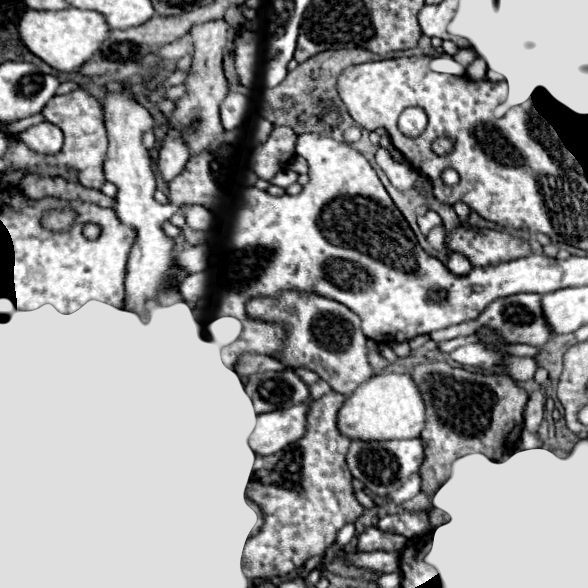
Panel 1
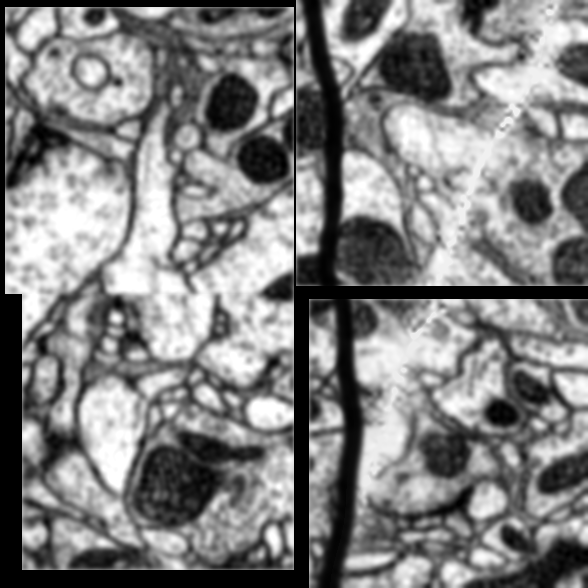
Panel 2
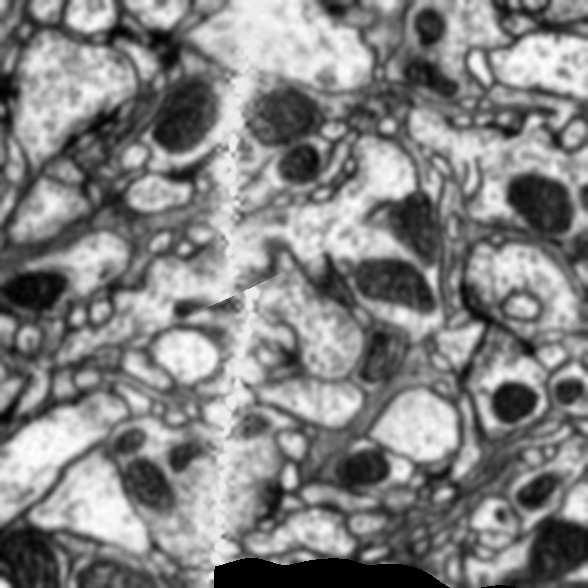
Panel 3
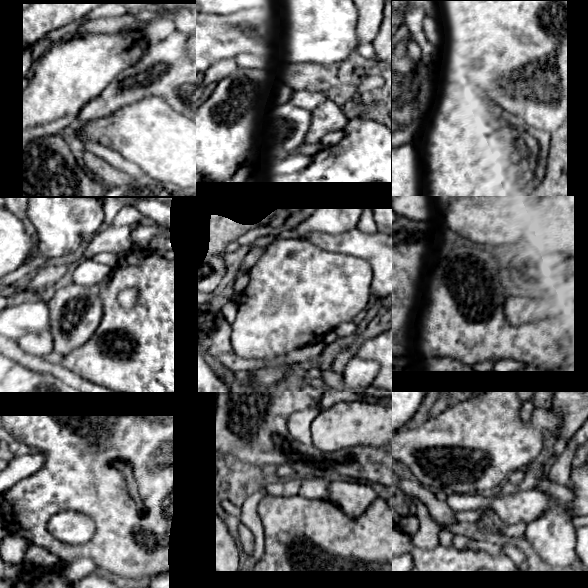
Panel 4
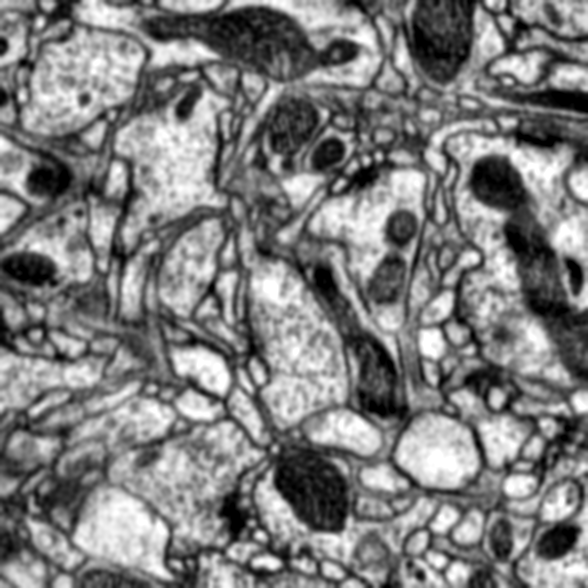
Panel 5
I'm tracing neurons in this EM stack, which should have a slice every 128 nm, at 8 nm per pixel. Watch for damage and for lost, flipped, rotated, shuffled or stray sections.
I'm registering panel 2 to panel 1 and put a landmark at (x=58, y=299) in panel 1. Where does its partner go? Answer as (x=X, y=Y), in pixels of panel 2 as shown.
(x=58, y=231)

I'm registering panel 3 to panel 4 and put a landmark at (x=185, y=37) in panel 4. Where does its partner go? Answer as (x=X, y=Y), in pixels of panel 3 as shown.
(x=138, y=416)

